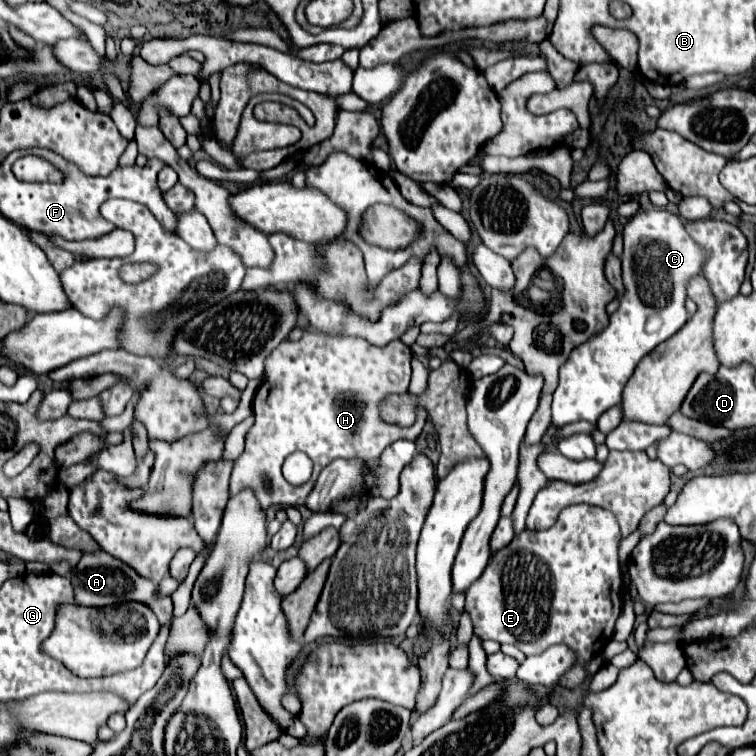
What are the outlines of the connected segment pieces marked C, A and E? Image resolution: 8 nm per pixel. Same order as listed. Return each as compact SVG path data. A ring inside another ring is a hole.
M655 208L649 212L641 212L629 220L629 224L625 226L625 232L623 232L623 254L621 254L625 296L621 298L617 312L611 314L609 326L603 332L591 336L591 340L587 340L579 348L575 348L575 352L571 352L567 364L559 370L559 386L553 394L553 424L563 426L569 422L577 422L577 420L587 420L591 424L597 424L599 416L605 410L609 410L611 406L617 406L621 402L623 388L625 388L627 380L631 378L639 360L645 354L649 354L657 344L665 342L675 332L679 332L683 328L683 324L689 320L687 310L685 310L685 298L687 298L685 284L691 276L701 274L701 266L703 266L705 258L707 258L707 252L703 252L699 248L699 244L695 244L695 240L691 240L691 236L687 234L679 216L675 216L667 210ZM653 314L655 314L655 326L647 326L647 320Z
M107 552L81 556L79 564L71 568L69 578L75 592L75 600L83 606L107 606L107 604L115 604L115 600L147 600L147 604L151 604L151 610L157 614L161 624L171 620L171 610L173 610L171 598L169 596L157 598L155 596L157 586L151 584L151 580L143 580L139 574L135 574L133 568L127 568L127 564L115 560Z
M589 504L567 506L559 514L557 524L549 530L523 530L505 550L491 556L479 580L475 580L475 584L471 584L467 590L465 608L473 618L475 634L483 640L513 644L527 656L541 654L551 644L567 644L579 654L579 660L577 666L563 676L563 686L577 688L589 678L589 660L601 652L605 644L609 644L615 620L623 608L623 586L615 584L615 580L621 580L621 564L617 558L619 540L619 524L613 512Z

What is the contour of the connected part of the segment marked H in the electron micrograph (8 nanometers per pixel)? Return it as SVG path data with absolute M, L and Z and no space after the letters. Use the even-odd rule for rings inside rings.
M305 328L305 334L299 342L283 342L279 344L265 360L265 377L253 400L253 415L255 421L245 436L245 452L235 460L235 468L231 474L229 496L239 494L245 488L255 492L259 506L267 510L269 506L303 506L309 492L313 490L319 472L337 458L343 460L361 460L361 462L375 462L381 452L393 444L395 440L411 440L415 442L423 432L425 420L415 420L411 428L385 428L385 420L379 414L379 404L389 394L405 394L411 380L411 350L401 340L395 340L383 348L369 344L363 338L355 336L327 336ZM293 452L305 452L315 468L313 476L307 484L291 486L285 482L281 474L283 460ZM263 474L267 474L273 482L271 492L263 486Z

